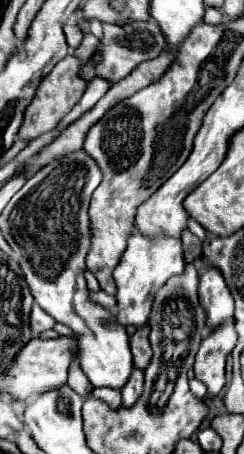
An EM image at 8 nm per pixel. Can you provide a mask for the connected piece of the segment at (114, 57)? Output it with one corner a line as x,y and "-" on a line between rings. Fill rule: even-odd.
155,21
129,23
129,25
103,25
103,37
95,49
95,55
99,55
99,59
95,61
91,57
87,63
81,65
81,79
85,79
85,83
91,83
95,77
101,77
113,85
119,79
127,77
137,65
161,55
163,49
165,37
161,35
161,29
157,27

